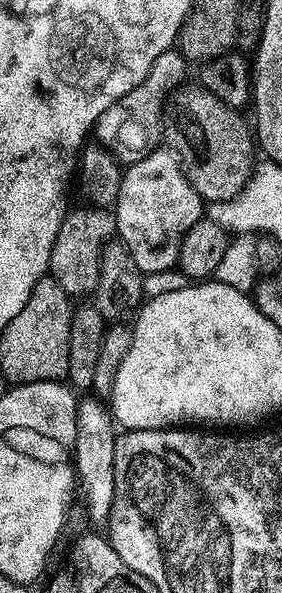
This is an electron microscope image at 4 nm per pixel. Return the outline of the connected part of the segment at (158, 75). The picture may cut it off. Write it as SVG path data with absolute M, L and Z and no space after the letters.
M172 47L164 51L164 55L160 55L156 63L152 63L152 71L148 71L144 83L128 91L124 99L120 99L115 105L108 107L104 115L100 115L96 126L97 142L119 159L125 158L125 153L145 155L151 149L159 148L164 137L164 110L167 108L168 98L179 88L178 81L185 79L186 68L188 62L177 48Z

